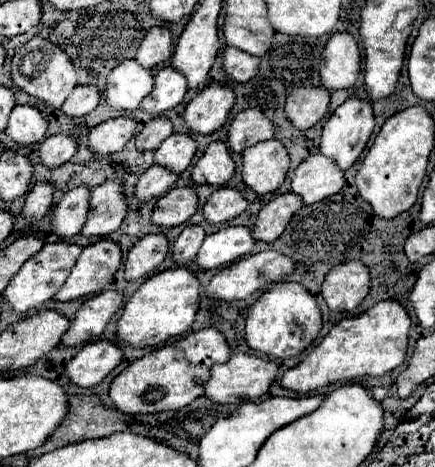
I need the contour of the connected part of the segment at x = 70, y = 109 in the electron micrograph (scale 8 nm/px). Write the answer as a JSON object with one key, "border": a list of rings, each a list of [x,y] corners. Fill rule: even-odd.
{"border":[[[81,84],[73,88],[69,98],[63,102],[61,110],[67,116],[85,116],[91,110],[95,110],[99,102],[101,102],[101,90],[93,84]]]}

